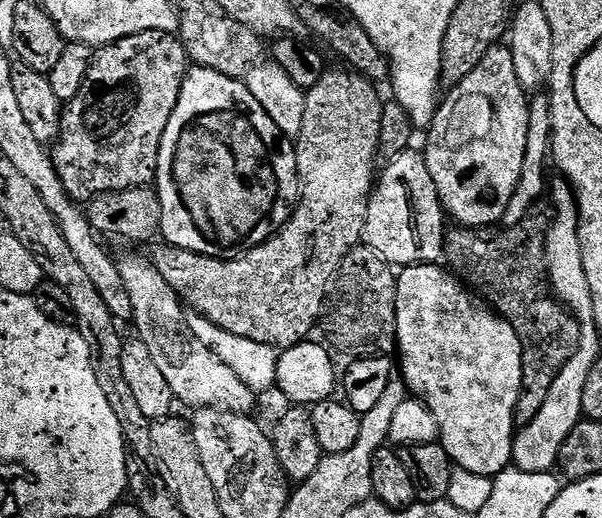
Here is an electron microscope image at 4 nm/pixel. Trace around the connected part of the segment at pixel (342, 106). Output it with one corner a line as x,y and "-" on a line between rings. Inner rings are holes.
329,69
321,81
306,92
305,117
301,117
301,133
294,140
299,201
294,204
285,227
238,257
218,259
170,245
162,245
149,255
161,277
194,314
213,321
213,325
225,329
225,333
249,337
249,341
269,345
280,352
304,342
314,327
316,330
325,310
327,292
341,261
345,261
349,252
360,246
363,239
371,192
377,179
375,163
384,100
379,99
376,84
371,80
358,71
342,70

